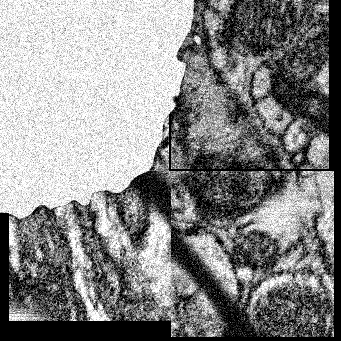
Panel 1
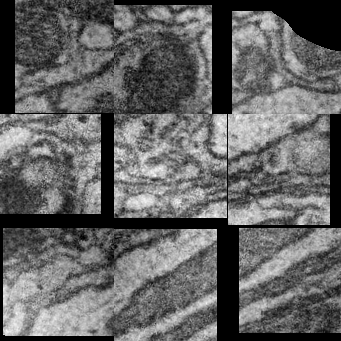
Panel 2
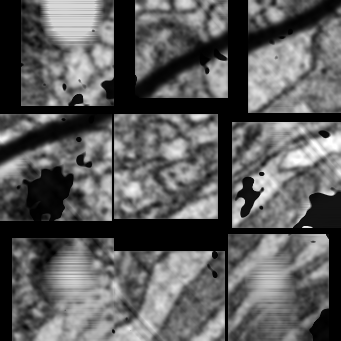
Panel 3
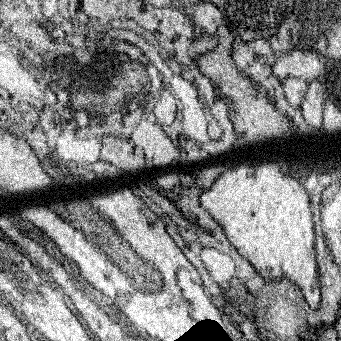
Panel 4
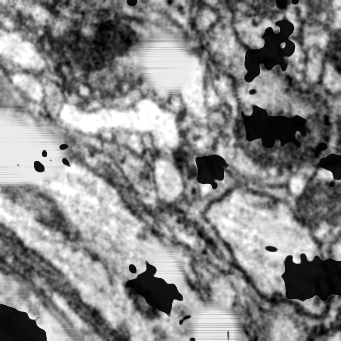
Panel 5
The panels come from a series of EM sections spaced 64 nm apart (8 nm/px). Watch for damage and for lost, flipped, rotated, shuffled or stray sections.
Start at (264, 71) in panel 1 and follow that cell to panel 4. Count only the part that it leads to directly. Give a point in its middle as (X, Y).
(305, 65)

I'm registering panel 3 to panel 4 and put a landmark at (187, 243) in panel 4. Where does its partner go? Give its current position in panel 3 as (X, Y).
(261, 150)

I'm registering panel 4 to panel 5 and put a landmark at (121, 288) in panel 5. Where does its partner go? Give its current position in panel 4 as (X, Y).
(119, 263)

